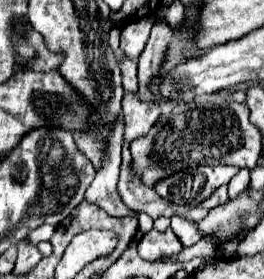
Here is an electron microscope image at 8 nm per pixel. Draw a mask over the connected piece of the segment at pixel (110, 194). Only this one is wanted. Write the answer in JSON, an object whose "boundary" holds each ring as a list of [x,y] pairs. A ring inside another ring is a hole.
{"boundary":[[[118,119],[114,123],[114,129],[108,137],[106,143],[106,155],[104,155],[104,165],[100,169],[100,173],[94,177],[92,187],[85,192],[85,199],[92,201],[96,205],[100,205],[106,213],[114,215],[114,217],[138,217],[136,211],[128,209],[122,201],[120,201],[120,193],[116,189],[118,183],[118,173],[120,173],[120,151],[122,151],[122,131],[124,131],[124,123],[122,119]]]}

